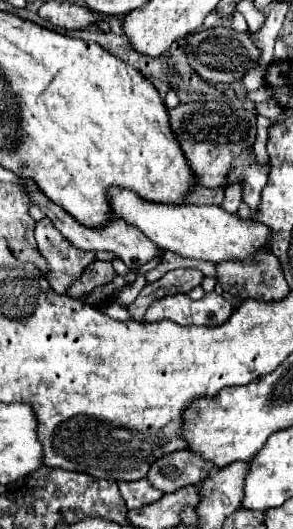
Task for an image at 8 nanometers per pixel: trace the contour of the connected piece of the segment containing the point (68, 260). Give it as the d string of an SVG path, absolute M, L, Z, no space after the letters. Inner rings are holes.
M47 217L35 223L35 241L39 253L49 265L49 271L43 277L59 295L65 295L81 277L83 269L95 261L95 251L83 251L71 245L71 241L67 241Z

